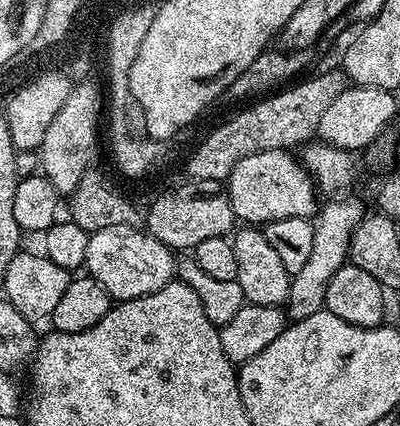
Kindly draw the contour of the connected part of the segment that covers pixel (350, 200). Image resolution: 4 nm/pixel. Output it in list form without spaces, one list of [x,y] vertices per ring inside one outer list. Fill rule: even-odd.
[[[347,194],[345,197],[347,199],[342,199],[339,203],[326,203],[323,202],[321,204],[320,210],[316,216],[316,222],[314,223],[314,236],[312,237],[312,254],[308,256],[308,261],[304,264],[304,269],[300,269],[300,273],[296,273],[292,276],[290,281],[290,296],[286,298],[286,302],[284,304],[284,310],[286,312],[287,320],[293,321],[295,323],[299,323],[300,321],[304,321],[304,317],[312,317],[312,313],[320,313],[325,308],[325,290],[328,287],[328,283],[332,280],[332,277],[335,276],[336,271],[340,269],[342,266],[348,263],[348,256],[350,253],[350,242],[352,241],[352,233],[356,229],[356,225],[361,222],[364,218],[364,210],[362,211],[362,203],[360,200],[357,199],[356,196]]]

